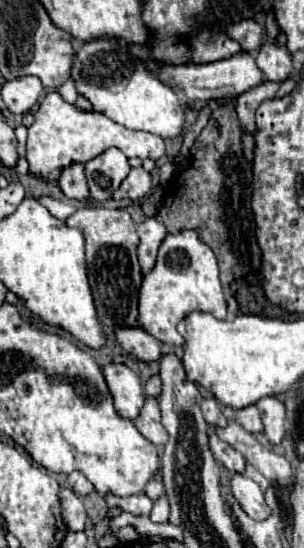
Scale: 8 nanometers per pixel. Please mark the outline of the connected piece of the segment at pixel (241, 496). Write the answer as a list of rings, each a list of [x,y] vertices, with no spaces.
[[[235,473],[229,481],[229,489],[231,489],[231,495],[237,499],[237,503],[249,517],[263,521],[271,515],[271,509],[267,507],[263,499],[263,491],[253,479]]]

